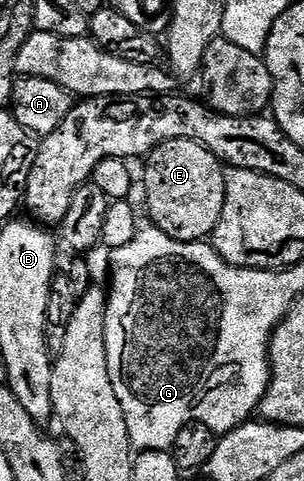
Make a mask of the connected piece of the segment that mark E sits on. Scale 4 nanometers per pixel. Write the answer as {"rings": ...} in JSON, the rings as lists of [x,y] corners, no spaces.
{"rings":[[[192,139],[165,141],[145,158],[146,209],[153,228],[177,241],[205,242],[220,223],[226,198],[227,166],[208,147]]]}

